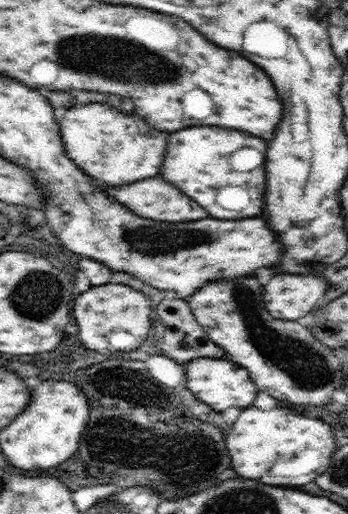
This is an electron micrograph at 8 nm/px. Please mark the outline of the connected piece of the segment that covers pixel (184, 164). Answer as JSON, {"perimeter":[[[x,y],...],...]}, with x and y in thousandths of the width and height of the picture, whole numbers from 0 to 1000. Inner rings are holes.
{"perimeter":[[[540,247],[517,251],[511,257],[489,257],[489,274],[477,286],[477,305],[466,317],[466,344],[523,368],[540,383],[569,391],[609,422],[621,426],[701,426],[701,422],[730,422],[753,411],[759,399],[759,375],[764,375],[764,340],[759,340],[759,317],[764,317],[764,274],[747,267],[724,267],[695,255],[672,251],[638,251],[638,247]],[[695,298],[701,309],[684,309],[672,329],[678,302]]]}

